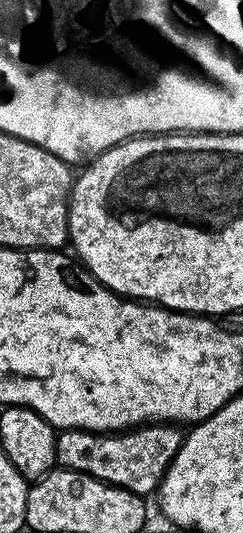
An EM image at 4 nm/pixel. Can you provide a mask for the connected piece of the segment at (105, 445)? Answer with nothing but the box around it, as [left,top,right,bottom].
[56,425,182,496]

